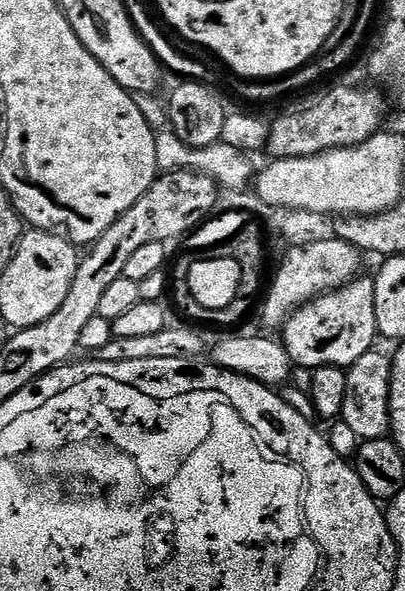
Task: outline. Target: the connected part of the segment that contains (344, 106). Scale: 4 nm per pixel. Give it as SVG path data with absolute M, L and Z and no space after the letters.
M335 86L320 102L312 104L308 110L299 110L296 114L283 114L274 123L270 123L266 153L271 153L272 159L304 158L305 156L317 156L330 150L340 150L361 144L369 140L375 134L384 129L383 121L387 118L388 95L382 89L371 88L366 90L363 86Z

